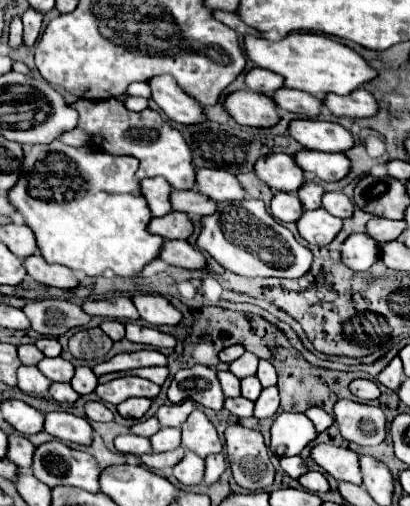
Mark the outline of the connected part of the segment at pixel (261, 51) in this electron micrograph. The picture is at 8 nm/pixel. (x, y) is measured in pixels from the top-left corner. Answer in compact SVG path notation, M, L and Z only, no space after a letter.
M290 33L284 39L280 39L280 43L246 35L244 47L246 55L256 63L256 67L280 73L286 79L284 83L288 89L300 89L316 97L324 97L328 93L350 95L364 83L378 77L378 71L372 69L366 63L366 59L358 55L354 49L316 33Z

